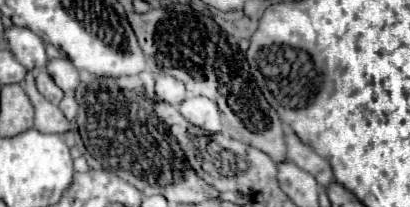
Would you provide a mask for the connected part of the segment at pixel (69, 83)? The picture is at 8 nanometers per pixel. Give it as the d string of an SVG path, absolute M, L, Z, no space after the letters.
M51 58L47 62L47 72L65 92L73 92L79 84L79 72L67 58Z

